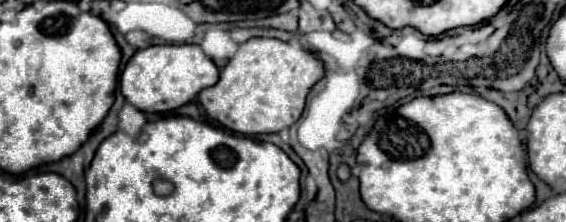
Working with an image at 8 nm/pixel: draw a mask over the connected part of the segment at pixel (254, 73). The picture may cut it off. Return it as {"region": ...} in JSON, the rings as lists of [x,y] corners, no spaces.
{"region":[[[251,38],[221,70],[215,86],[199,92],[199,102],[221,126],[237,134],[271,134],[301,118],[309,90],[325,76],[323,62],[307,50],[275,38]]]}

